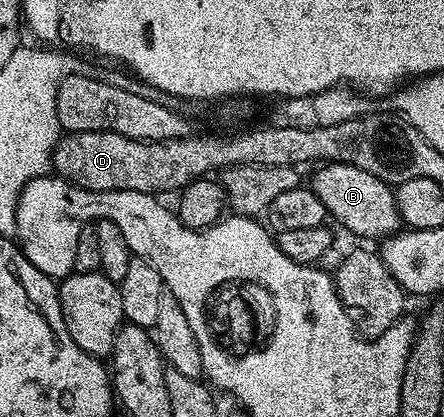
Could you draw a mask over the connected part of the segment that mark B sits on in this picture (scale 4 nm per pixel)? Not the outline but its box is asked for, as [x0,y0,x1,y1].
[310,162,401,240]

